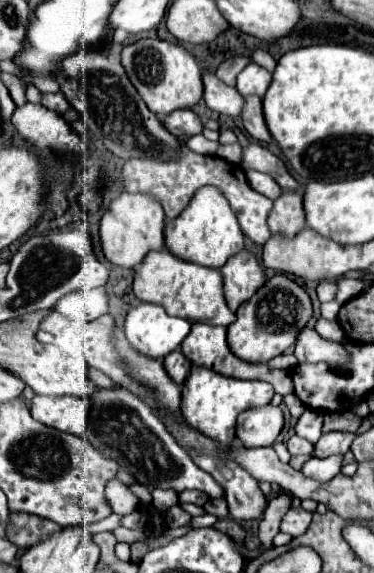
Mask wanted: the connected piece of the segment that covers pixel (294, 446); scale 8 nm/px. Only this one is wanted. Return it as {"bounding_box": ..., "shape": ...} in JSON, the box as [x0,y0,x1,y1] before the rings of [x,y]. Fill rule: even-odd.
{"bounding_box":[287,435,315,455],"shape":[[[293,435],[293,437],[287,441],[287,449],[289,449],[291,455],[299,455],[299,453],[303,453],[303,455],[311,455],[313,449],[315,449],[315,445],[309,443],[309,441],[303,439],[303,437]]]}

